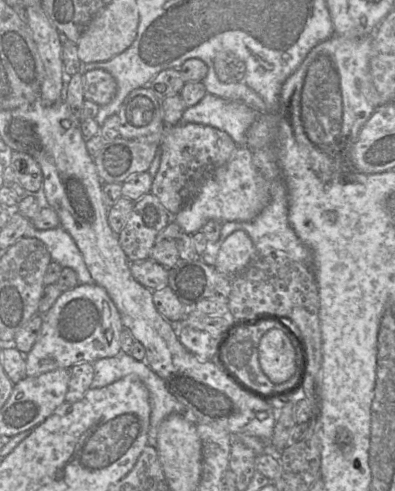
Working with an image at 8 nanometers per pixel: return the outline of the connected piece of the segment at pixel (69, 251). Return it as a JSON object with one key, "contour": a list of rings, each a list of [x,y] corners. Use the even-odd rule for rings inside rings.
{"contour":[[[30,225],[23,237],[41,240],[46,245],[53,262],[59,263],[63,268],[72,268],[76,272],[79,284],[96,284],[75,241],[61,226],[41,230]]]}

